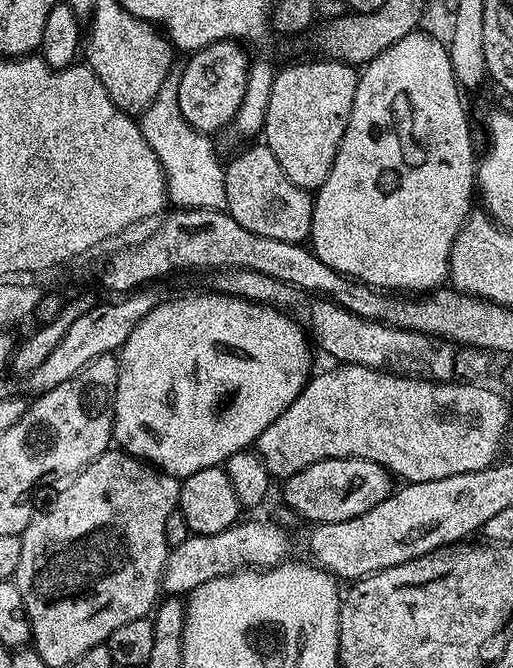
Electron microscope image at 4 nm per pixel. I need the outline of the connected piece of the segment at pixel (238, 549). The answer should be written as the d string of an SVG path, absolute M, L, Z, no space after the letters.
M244 518L218 534L189 534L180 546L169 551L160 582L169 597L180 598L202 586L202 582L229 576L231 572L276 568L291 557L291 552L292 540L286 529L268 520Z

